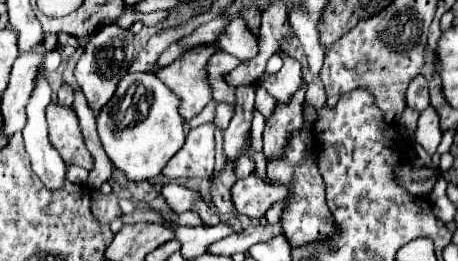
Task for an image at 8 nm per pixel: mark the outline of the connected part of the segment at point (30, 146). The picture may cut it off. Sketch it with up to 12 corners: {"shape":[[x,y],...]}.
{"shape":[[37,76],[27,104],[25,148],[33,172],[57,190],[67,166],[47,140],[51,88]]}

